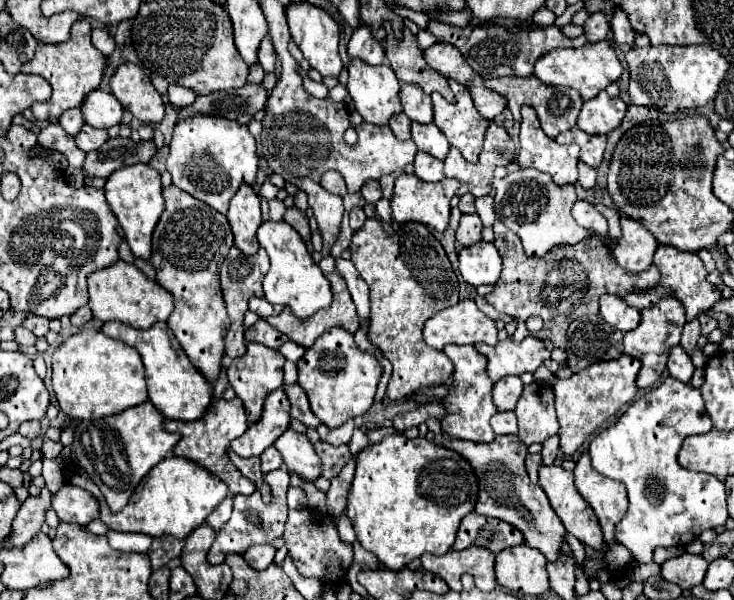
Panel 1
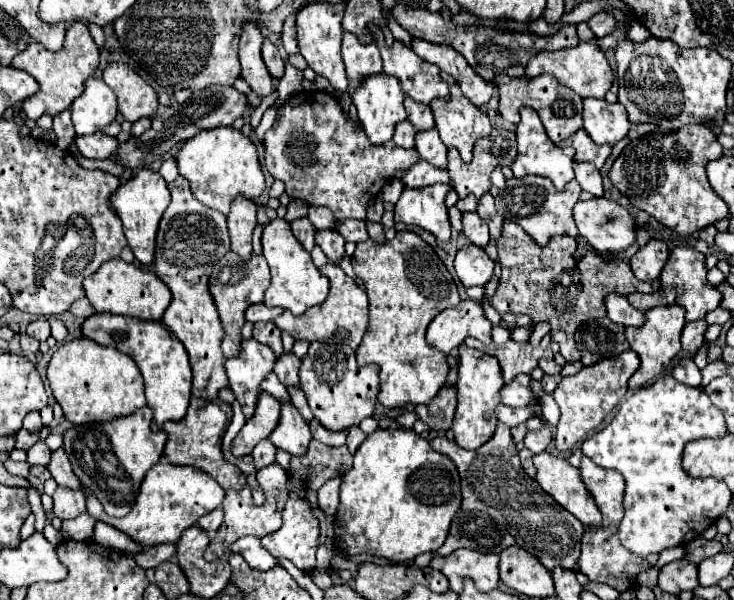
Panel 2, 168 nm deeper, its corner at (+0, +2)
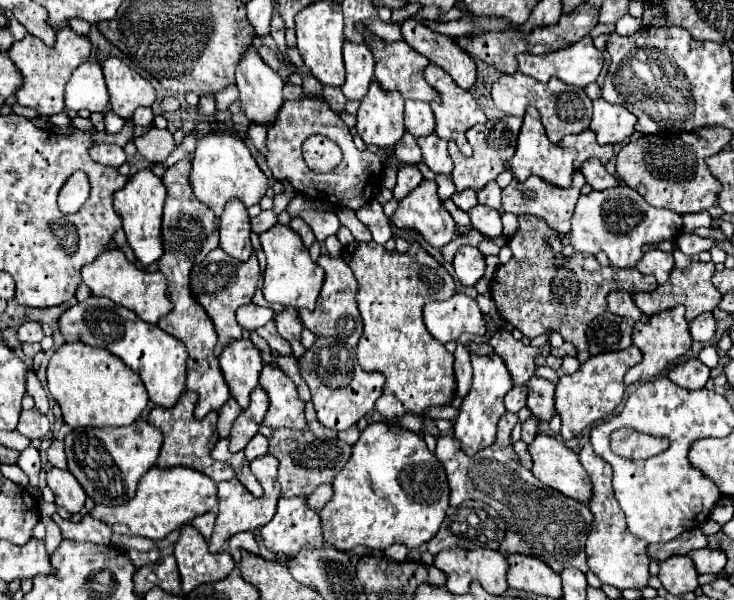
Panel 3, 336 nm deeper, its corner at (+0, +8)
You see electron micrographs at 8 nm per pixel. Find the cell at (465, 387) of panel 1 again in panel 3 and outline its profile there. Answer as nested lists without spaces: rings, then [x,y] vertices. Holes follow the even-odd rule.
[[[472,355],[472,367],[474,367],[474,379],[472,379],[472,389],[466,395],[460,415],[454,423],[454,433],[462,443],[462,449],[468,457],[478,453],[480,449],[492,445],[496,437],[496,425],[498,419],[504,415],[504,395],[514,387],[508,369],[504,369],[504,361],[500,357],[490,355],[490,357],[478,357]]]

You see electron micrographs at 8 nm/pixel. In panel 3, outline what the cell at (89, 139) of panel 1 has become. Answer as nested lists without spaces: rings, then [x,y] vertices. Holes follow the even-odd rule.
[[[96,143],[90,149],[90,157],[106,167],[120,167],[126,163],[126,153],[120,145],[106,145],[106,143]]]

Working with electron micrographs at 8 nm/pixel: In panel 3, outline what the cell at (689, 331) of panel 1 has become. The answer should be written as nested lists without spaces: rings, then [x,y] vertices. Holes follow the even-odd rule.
[[[700,313],[700,317],[696,317],[690,323],[690,335],[694,341],[710,341],[714,333],[716,333],[716,319],[712,317],[712,313]]]

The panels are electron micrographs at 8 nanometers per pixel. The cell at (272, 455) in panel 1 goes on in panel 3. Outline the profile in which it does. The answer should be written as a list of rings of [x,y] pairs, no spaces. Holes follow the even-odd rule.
[[[260,433],[254,435],[250,439],[250,443],[246,445],[246,449],[244,449],[244,455],[246,455],[248,461],[252,461],[252,459],[256,459],[260,455],[266,455],[266,453],[268,453],[268,439],[264,435],[260,435]]]

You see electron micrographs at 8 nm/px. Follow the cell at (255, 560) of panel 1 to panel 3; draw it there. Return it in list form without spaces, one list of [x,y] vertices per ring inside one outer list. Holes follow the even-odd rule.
[[[246,531],[246,533],[236,533],[228,543],[230,543],[230,553],[232,553],[232,557],[240,555],[242,549],[258,555],[258,543],[256,543],[256,539],[254,539],[254,535],[252,535],[250,531]]]

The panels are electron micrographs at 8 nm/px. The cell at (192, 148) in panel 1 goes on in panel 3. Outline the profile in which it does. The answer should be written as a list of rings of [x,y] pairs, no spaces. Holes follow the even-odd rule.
[[[206,133],[198,137],[198,147],[192,159],[190,183],[192,183],[194,195],[204,205],[208,205],[216,217],[222,215],[226,201],[240,199],[246,207],[250,207],[260,203],[260,199],[266,195],[266,189],[268,189],[268,179],[256,165],[246,143],[228,133]]]

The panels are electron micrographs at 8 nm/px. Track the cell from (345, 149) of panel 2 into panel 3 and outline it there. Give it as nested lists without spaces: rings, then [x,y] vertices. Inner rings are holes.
[[[300,97],[296,101],[284,101],[276,125],[272,125],[268,129],[266,161],[268,161],[268,167],[272,169],[274,177],[278,181],[288,179],[290,185],[298,193],[302,193],[314,201],[324,201],[324,203],[330,203],[336,207],[348,207],[352,211],[360,209],[364,203],[368,203],[374,197],[374,193],[380,185],[382,169],[384,169],[382,153],[358,151],[346,123],[336,113],[332,113],[328,103],[320,97]],[[316,133],[332,139],[344,151],[344,159],[342,159],[340,167],[336,167],[332,173],[322,173],[322,175],[314,173],[308,169],[308,165],[302,159],[302,143],[310,135],[316,135]]]

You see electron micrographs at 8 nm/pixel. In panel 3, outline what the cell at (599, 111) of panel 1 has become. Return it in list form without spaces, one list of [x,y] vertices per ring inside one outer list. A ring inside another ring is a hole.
[[[604,99],[594,101],[594,117],[590,129],[596,133],[600,145],[616,145],[626,141],[634,133],[636,117],[618,105],[610,105]]]

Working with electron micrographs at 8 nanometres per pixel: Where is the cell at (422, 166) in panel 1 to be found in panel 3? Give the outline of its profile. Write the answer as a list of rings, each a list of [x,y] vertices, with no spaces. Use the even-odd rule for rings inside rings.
[[[406,165],[398,171],[398,181],[394,187],[394,197],[400,201],[404,199],[418,183],[422,181],[422,173],[414,165]]]

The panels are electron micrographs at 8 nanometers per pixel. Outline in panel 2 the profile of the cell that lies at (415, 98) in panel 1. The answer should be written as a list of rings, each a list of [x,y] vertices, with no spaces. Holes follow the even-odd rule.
[[[406,97],[404,107],[408,113],[408,121],[416,127],[416,131],[426,131],[426,129],[434,127],[434,117],[432,117],[430,105],[420,105],[420,103]]]

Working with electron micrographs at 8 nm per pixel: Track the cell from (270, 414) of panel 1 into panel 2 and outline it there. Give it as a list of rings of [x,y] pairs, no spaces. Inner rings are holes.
[[[262,391],[256,413],[252,415],[252,419],[246,421],[246,425],[240,429],[240,433],[232,441],[232,453],[236,457],[250,455],[254,445],[262,439],[268,439],[268,435],[276,429],[276,423],[280,421],[280,411],[282,411],[280,399]]]

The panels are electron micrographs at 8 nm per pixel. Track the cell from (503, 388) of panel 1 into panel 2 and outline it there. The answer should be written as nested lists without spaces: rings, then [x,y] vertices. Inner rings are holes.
[[[516,375],[512,383],[506,383],[500,391],[500,399],[510,407],[526,407],[532,401],[530,375]]]

